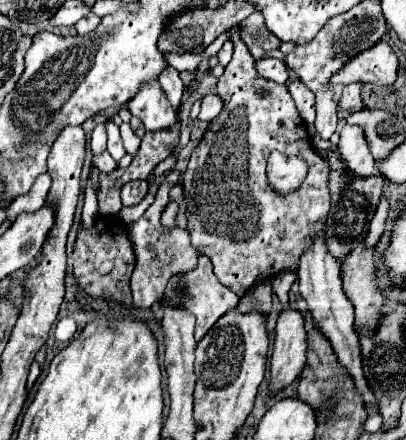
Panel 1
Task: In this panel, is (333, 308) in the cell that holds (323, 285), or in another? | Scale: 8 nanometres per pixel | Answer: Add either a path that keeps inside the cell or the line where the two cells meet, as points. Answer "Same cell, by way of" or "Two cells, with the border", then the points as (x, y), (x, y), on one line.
Same cell, by way of (335, 305)

